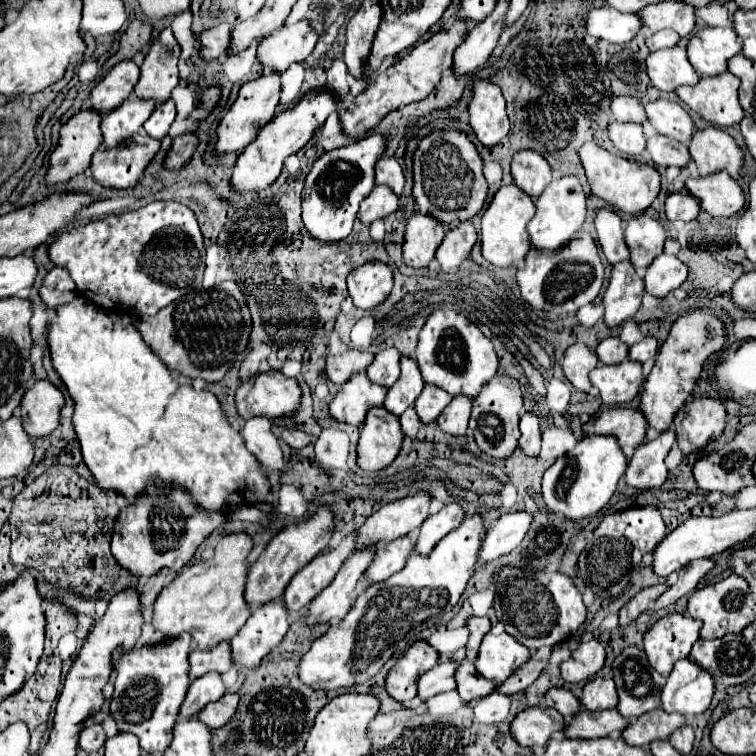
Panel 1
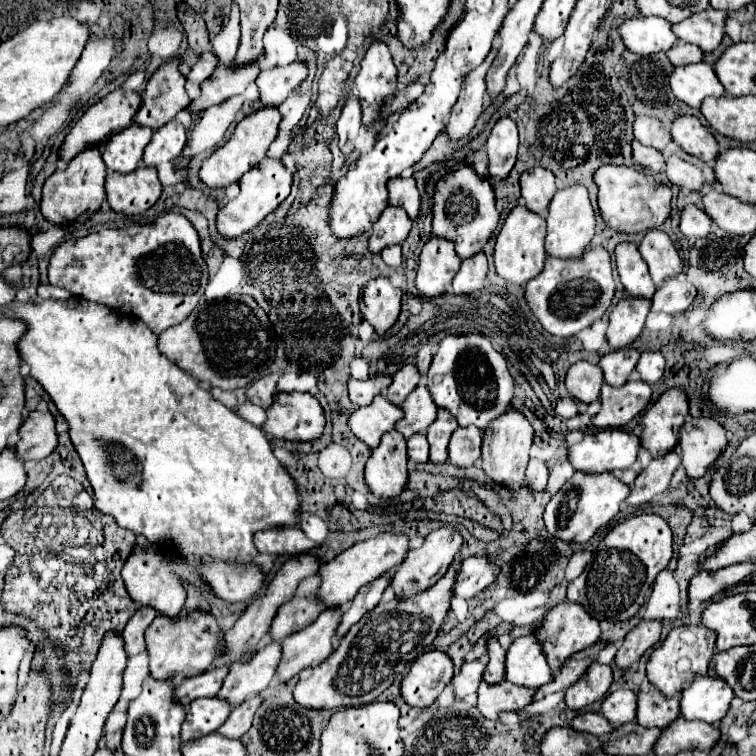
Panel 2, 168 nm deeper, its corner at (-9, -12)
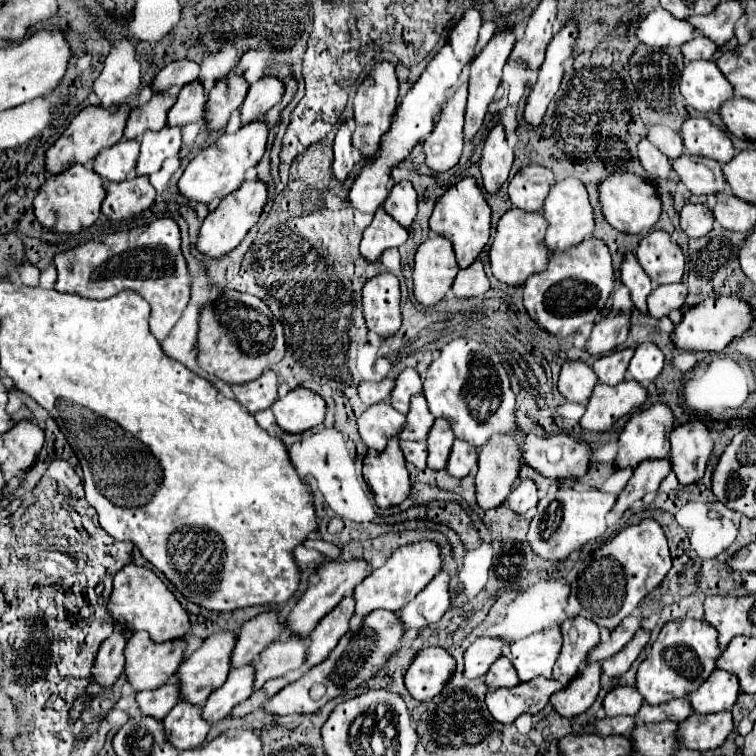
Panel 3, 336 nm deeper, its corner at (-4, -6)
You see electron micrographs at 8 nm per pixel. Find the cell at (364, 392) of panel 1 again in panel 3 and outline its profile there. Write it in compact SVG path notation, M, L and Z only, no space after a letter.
M379 402L367 408L357 420L359 434L373 450L385 450L391 438L397 438L405 426L405 414L399 414L389 402Z

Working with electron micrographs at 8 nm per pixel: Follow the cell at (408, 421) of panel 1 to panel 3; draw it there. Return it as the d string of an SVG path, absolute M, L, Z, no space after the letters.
M401 442L401 450L405 454L405 460L423 470L425 468L425 460L427 460L427 444L425 442Z

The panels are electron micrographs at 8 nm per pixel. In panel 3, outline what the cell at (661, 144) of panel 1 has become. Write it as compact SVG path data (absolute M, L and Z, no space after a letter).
M685 154L673 160L673 170L679 174L681 182L691 190L691 194L729 192L727 180L721 172L721 164L715 160L703 160L699 156Z

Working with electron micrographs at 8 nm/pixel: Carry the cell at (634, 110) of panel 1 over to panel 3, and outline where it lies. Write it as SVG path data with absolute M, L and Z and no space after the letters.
M651 126L647 130L647 140L651 144L655 144L667 158L675 160L679 156L683 156L683 140L679 134L675 134L673 130L669 130L667 126Z

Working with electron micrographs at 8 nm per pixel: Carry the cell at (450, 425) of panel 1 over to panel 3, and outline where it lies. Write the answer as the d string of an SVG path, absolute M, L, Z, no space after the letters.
M455 440L453 450L451 450L451 458L449 458L449 464L447 464L447 472L453 478L465 478L467 474L471 474L475 464L477 464L475 446L471 446L469 442Z

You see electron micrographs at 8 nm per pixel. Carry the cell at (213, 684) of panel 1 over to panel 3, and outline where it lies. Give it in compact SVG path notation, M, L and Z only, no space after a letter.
M179 700L175 708L163 718L163 730L167 740L177 750L193 750L199 748L211 726L203 722L199 714L199 706L191 706L189 702Z

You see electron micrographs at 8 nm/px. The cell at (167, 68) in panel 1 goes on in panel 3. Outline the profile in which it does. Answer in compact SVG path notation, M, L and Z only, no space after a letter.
M167 92L153 94L153 98L147 104L131 110L123 138L135 140L145 130L153 130L153 132L161 130L167 124L167 110L173 106L173 102L175 102L175 98L169 98Z

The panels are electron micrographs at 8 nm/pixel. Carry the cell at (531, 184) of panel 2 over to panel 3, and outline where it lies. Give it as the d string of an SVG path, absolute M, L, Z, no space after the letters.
M537 164L525 166L509 182L509 198L517 208L525 212L537 212L539 208L543 208L543 200L549 194L551 180L551 170Z

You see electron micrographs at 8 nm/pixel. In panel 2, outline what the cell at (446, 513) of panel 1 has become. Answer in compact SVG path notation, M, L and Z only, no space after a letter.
M442 526L442 528L434 530L434 532L430 532L426 536L426 542L420 548L410 550L404 564L394 572L394 576L392 576L394 594L406 598L406 596L412 596L412 594L416 594L420 590L426 590L432 584L436 584L436 580L440 576L444 576L444 572L448 570L448 566L456 558L460 546L462 546L462 534L454 526Z

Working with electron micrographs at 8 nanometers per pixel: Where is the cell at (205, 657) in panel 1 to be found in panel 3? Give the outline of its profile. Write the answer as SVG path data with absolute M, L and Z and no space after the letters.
M163 684L155 690L145 690L137 694L137 706L139 712L151 718L165 718L167 712L175 706L175 702L179 700L179 690L175 690L175 684Z

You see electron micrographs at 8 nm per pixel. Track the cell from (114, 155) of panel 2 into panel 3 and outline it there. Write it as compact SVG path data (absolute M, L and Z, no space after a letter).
M121 140L119 144L103 150L93 162L93 172L103 178L103 182L123 182L133 176L139 156L137 140Z

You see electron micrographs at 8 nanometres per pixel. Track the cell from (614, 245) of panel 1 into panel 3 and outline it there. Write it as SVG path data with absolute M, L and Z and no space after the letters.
M627 254L621 266L621 282L631 290L631 300L639 312L647 312L647 296L651 294L651 280L637 262L635 254Z

